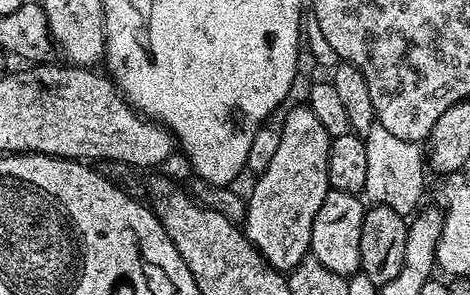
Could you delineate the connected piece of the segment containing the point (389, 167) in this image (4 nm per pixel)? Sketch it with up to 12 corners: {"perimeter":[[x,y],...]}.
{"perimeter":[[376,124],[364,197],[406,216],[418,209],[422,147]]}

